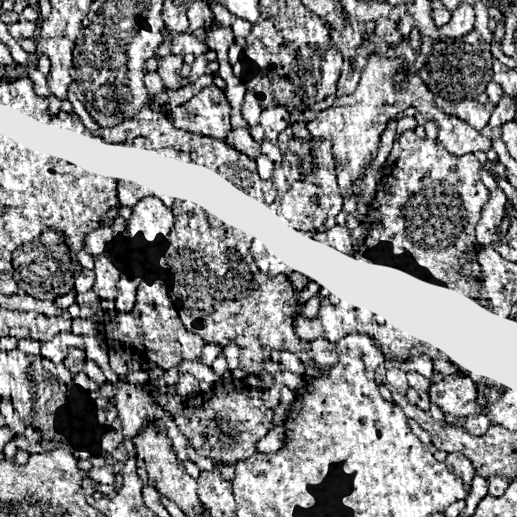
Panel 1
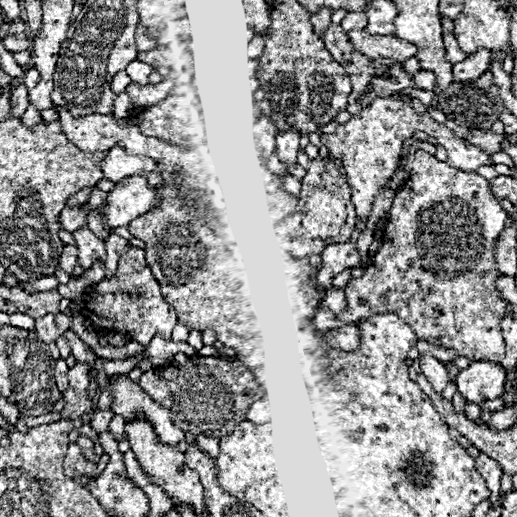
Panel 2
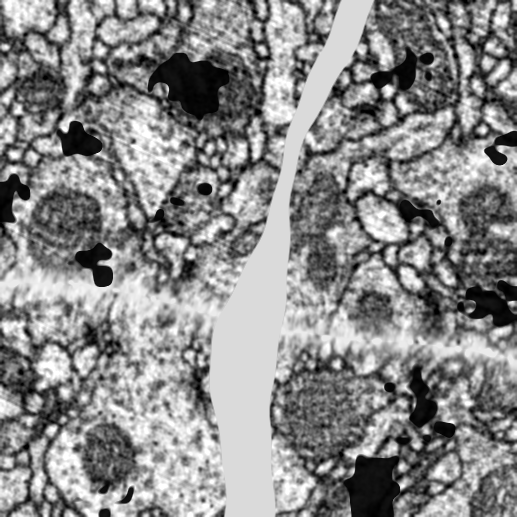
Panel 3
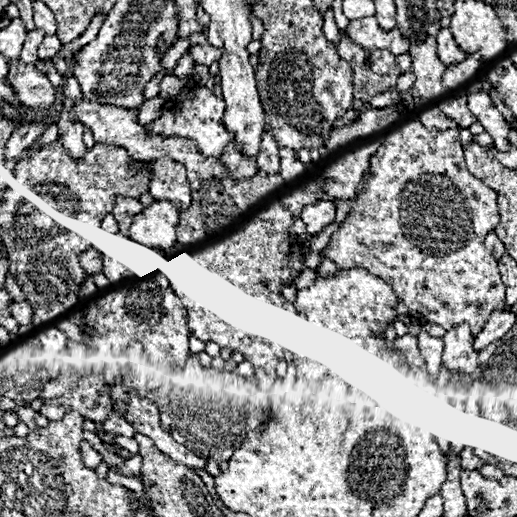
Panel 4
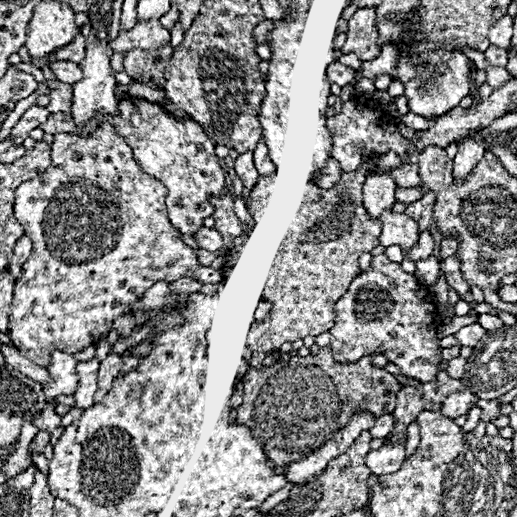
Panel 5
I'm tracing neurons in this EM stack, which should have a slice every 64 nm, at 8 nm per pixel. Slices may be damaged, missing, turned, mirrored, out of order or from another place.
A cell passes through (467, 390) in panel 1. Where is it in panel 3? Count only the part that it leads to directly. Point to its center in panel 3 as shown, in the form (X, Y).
(53, 366)

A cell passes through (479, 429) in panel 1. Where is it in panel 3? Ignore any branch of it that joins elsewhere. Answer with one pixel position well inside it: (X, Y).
(34, 404)

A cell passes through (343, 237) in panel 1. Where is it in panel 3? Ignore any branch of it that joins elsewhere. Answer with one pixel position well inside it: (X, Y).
(174, 248)

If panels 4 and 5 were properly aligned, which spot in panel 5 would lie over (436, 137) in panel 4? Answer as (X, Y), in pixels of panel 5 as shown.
(77, 146)

